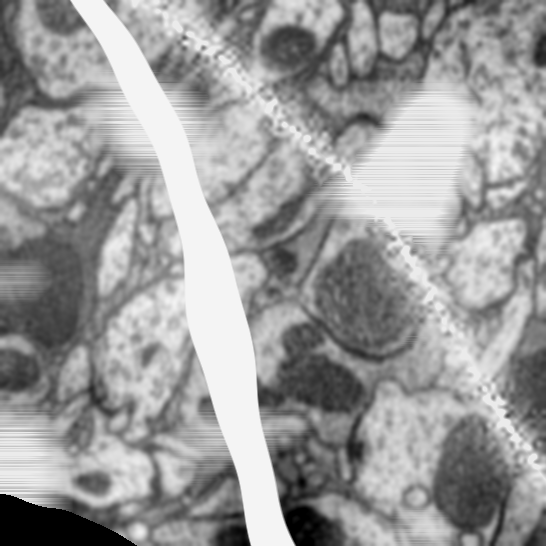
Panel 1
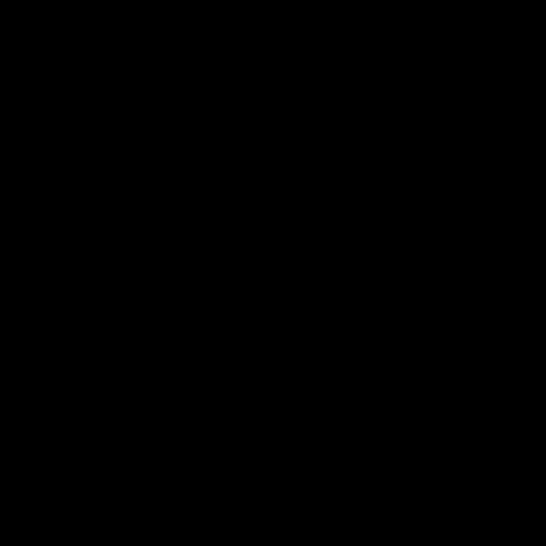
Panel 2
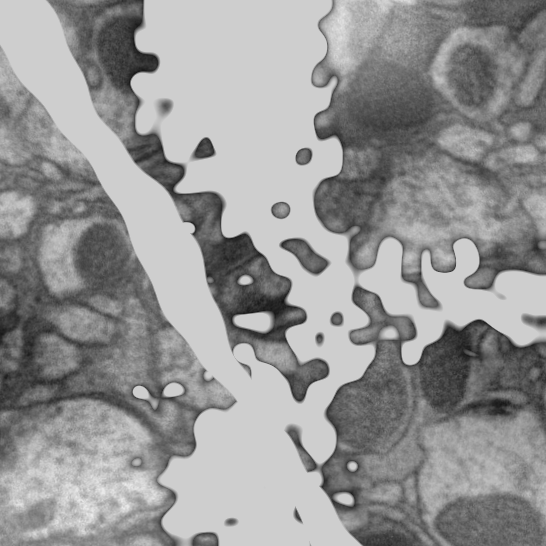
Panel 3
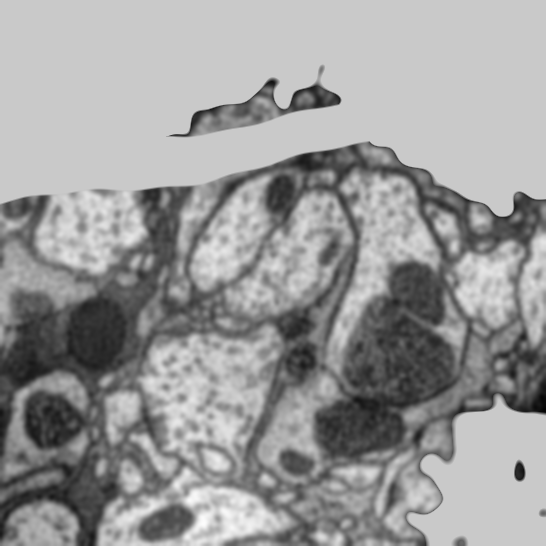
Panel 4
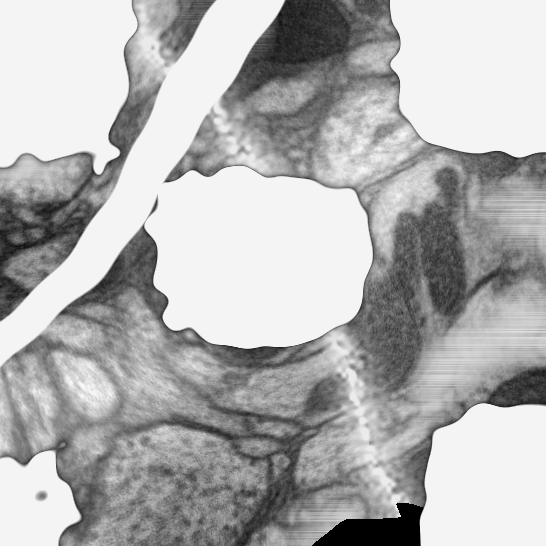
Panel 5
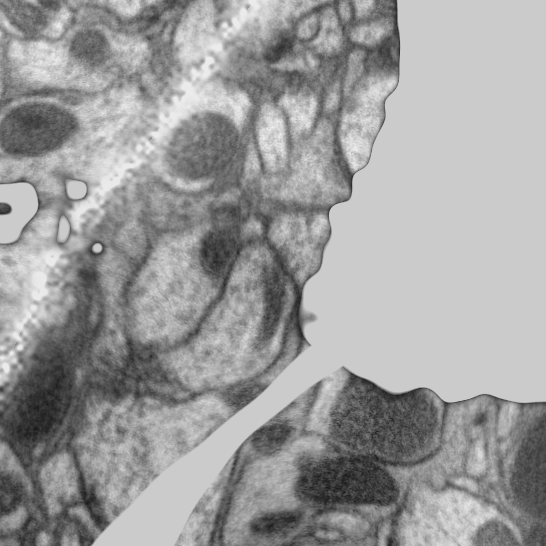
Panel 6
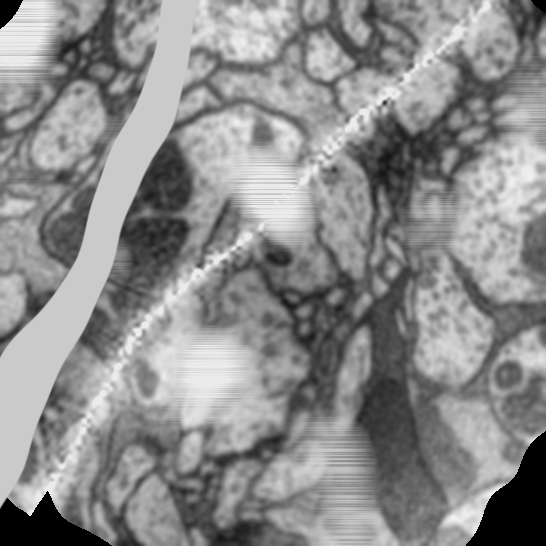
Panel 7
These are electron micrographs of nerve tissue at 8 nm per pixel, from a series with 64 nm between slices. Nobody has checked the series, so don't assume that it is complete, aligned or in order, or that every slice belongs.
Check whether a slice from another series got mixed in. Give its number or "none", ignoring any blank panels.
none

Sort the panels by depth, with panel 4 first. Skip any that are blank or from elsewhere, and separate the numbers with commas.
4, 6, 3, 1, 5, 7

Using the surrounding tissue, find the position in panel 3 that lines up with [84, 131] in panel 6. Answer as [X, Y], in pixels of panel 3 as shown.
[131, 102]

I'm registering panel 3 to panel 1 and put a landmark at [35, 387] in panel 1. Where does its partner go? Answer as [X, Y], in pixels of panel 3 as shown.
[481, 108]

